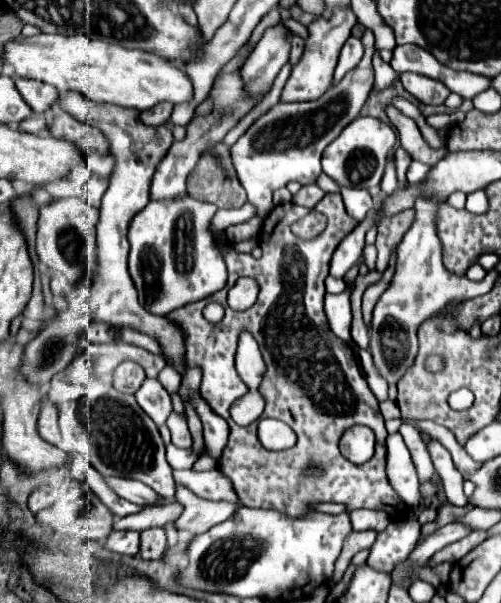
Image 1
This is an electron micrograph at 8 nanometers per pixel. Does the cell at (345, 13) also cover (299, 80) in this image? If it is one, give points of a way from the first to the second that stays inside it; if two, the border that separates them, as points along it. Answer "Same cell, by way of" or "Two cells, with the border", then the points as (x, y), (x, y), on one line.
Same cell, by way of (341, 30), (316, 71)

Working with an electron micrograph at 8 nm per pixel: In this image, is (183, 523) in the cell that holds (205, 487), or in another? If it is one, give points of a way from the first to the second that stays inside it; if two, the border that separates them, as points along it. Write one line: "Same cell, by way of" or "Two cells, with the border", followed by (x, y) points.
Two cells, with the border (176, 483), (184, 484), (187, 488), (189, 488), (191, 492), (194, 492), (194, 495), (200, 496), (202, 499), (208, 501), (238, 501)

